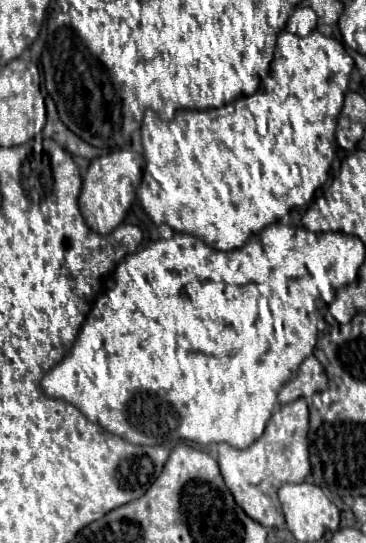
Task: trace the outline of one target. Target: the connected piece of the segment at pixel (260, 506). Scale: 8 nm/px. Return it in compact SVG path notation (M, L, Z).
M296 399L278 407L260 439L246 449L234 449L228 443L218 445L218 465L226 487L232 491L236 503L264 527L278 527L284 523L276 491L284 483L302 483L311 473L308 459L308 405Z

